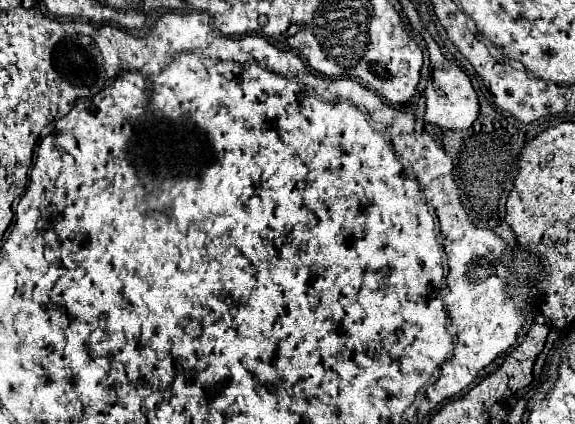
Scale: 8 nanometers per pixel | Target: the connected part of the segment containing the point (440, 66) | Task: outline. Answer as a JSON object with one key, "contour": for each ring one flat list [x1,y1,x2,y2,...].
{"contour":[[419,30,419,34,423,36,427,50,429,50,429,62,433,62,433,72,431,72,431,80,429,86,425,88,425,98,427,98,427,110,425,110,425,120,431,124,437,124,441,128,453,128,453,130,465,130,469,128,477,116,479,116,479,100,477,94,471,86,471,80,467,74,463,74,463,70,459,66,455,66,453,62,449,62,441,48,437,46,437,42,431,38,429,32]]}

